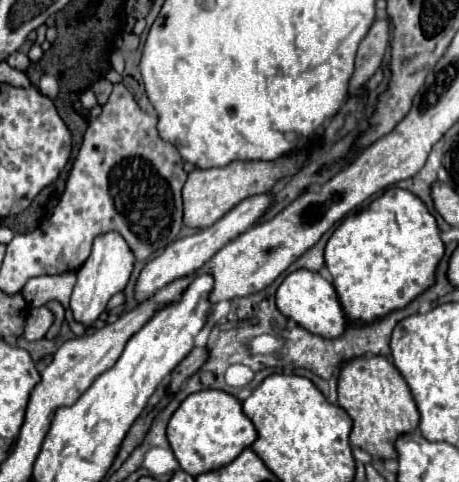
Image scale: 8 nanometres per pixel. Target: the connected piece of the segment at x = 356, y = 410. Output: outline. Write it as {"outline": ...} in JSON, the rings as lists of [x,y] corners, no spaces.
{"outline":[[[360,356],[342,362],[338,372],[338,406],[352,418],[350,444],[378,458],[396,458],[396,438],[404,432],[414,432],[420,422],[404,378],[384,356]]]}

